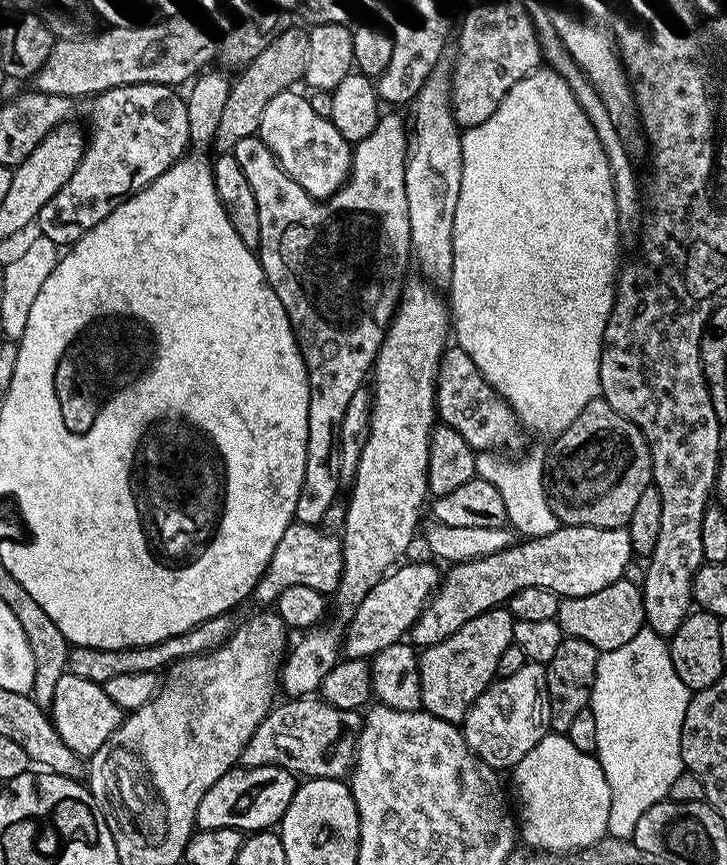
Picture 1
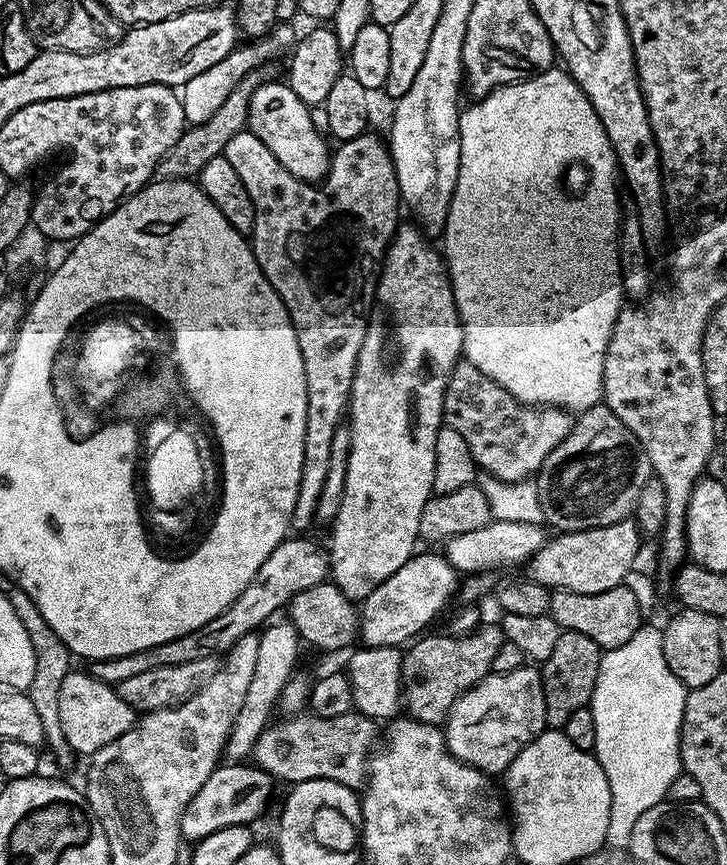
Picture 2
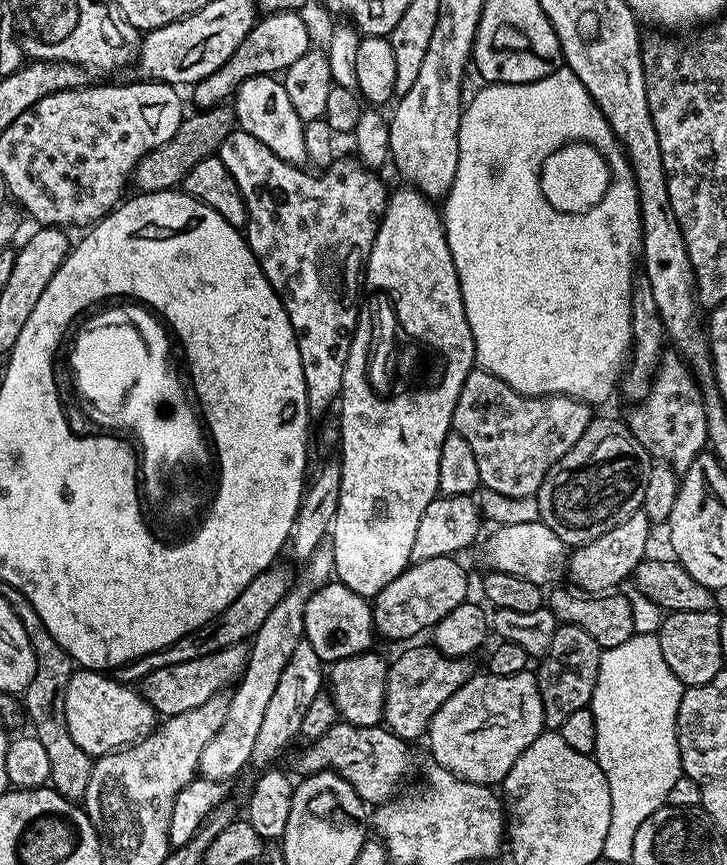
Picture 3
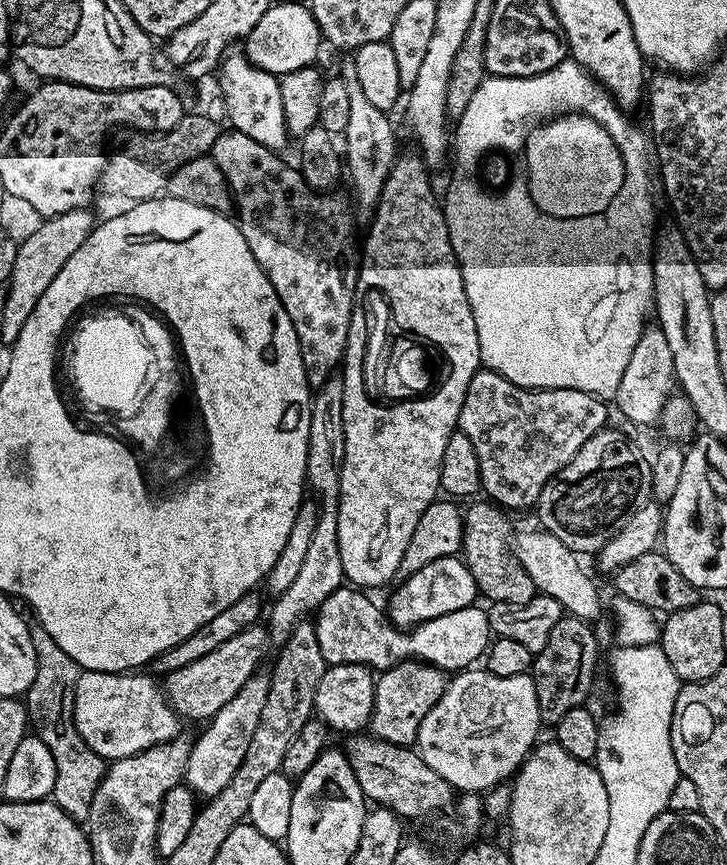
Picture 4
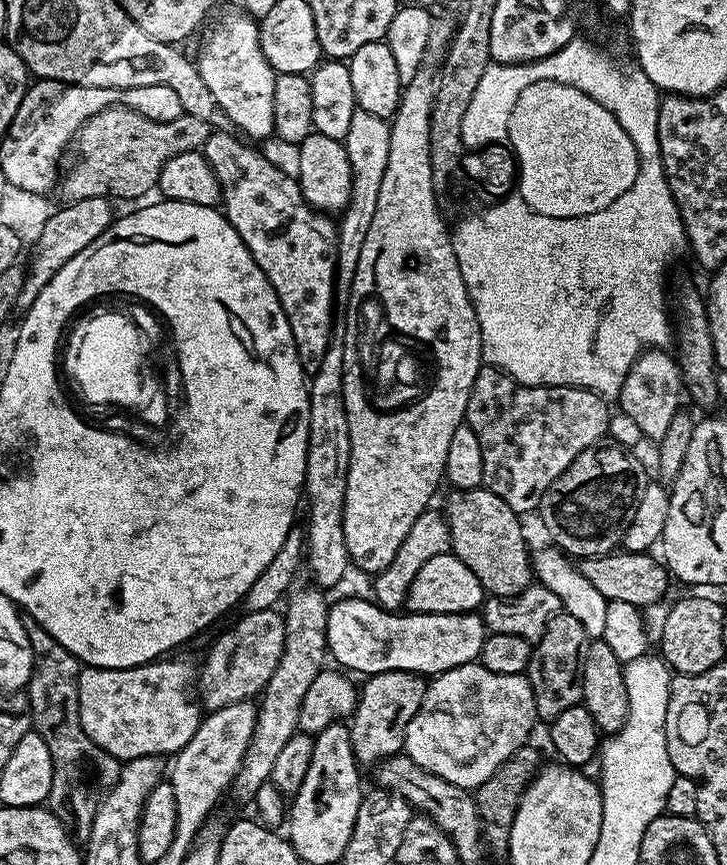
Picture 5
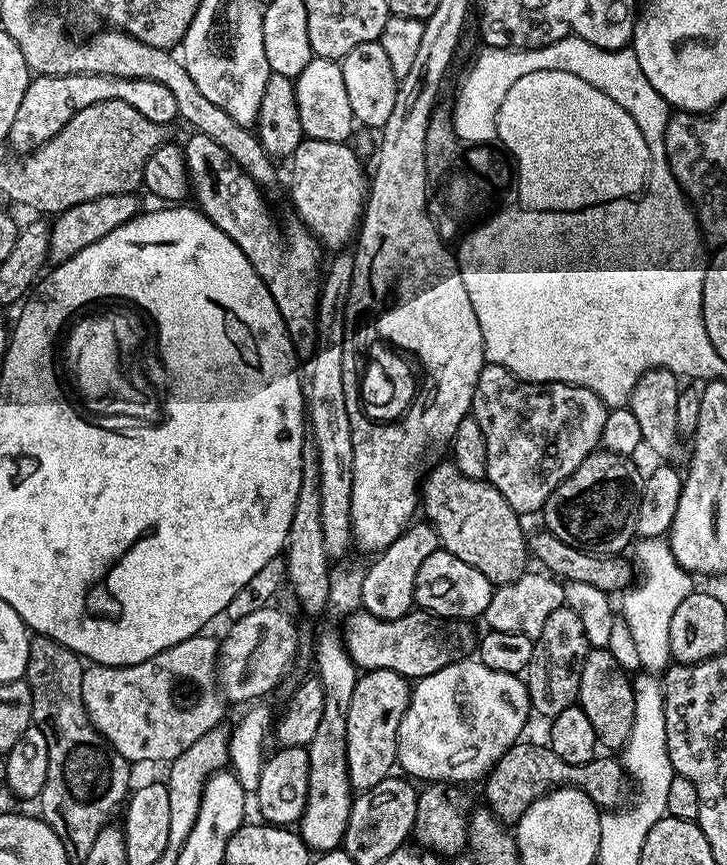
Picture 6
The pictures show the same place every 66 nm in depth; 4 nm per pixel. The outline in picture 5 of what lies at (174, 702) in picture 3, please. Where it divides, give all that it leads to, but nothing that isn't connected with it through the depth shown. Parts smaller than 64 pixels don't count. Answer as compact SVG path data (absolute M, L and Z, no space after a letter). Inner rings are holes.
M276 608L245 611L233 628L228 628L212 644L208 657L198 668L198 700L205 709L215 710L259 697L270 674L282 658L284 617Z

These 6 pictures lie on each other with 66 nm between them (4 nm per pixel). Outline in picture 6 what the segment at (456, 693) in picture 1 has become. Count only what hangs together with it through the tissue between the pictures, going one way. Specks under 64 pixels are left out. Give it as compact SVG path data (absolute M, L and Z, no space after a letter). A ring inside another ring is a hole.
M394 670L365 671L354 686L350 710L346 714L346 762L348 777L353 789L371 790L384 779L391 777L397 767L396 739L402 714L406 714L412 701L410 680Z

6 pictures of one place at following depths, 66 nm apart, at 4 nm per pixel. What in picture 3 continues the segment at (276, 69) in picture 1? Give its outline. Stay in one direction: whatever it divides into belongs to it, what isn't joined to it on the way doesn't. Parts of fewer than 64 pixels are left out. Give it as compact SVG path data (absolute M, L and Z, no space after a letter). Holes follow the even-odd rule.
M217 106L207 110L196 110L185 115L178 126L178 134L170 138L162 146L158 146L150 154L146 154L138 162L134 173L134 184L140 192L167 192L183 185L184 175L202 158L215 156L220 151L222 142L233 132L236 124L236 113L231 107Z

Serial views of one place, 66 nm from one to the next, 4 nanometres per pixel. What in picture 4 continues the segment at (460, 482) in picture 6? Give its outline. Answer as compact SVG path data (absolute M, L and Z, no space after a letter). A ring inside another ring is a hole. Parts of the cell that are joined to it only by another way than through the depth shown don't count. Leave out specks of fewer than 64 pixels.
M480 498L469 508L463 509L464 513L464 546L462 549L462 559L467 564L470 574L476 583L476 591L481 597L485 596L485 601L497 604L498 602L510 602L511 604L521 604L530 602L538 595L534 581L530 579L530 574L518 562L518 558L512 552L510 541L514 536L514 527L508 521L509 513L501 510L497 505L489 502L487 499Z

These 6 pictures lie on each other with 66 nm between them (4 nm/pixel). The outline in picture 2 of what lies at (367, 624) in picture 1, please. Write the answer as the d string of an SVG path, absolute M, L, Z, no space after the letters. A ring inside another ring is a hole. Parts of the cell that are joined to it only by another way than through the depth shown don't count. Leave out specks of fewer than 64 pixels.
M422 552L412 555L359 605L358 632L360 636L364 635L368 639L365 641L378 642L382 647L400 648L407 645L425 631L423 628L447 606L448 599L455 592L457 595L458 573L448 561L447 555L435 556L432 552Z

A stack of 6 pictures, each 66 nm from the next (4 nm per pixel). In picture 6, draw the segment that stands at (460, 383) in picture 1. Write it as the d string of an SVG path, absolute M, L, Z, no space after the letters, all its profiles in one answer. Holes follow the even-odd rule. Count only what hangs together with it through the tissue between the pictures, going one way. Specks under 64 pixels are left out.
M485 363L484 368L478 374L478 386L474 386L474 398L472 399L470 414L482 429L482 438L486 438L486 479L488 483L495 486L498 494L502 494L502 498L506 498L506 502L510 502L510 506L517 514L525 514L524 512L539 513L553 490L563 480L570 478L570 474L591 452L595 452L601 447L609 411L608 405L602 402L602 398L598 398L598 394L594 394L594 390L589 388L579 388L577 384L535 384L533 380L519 380L513 372L502 366Z

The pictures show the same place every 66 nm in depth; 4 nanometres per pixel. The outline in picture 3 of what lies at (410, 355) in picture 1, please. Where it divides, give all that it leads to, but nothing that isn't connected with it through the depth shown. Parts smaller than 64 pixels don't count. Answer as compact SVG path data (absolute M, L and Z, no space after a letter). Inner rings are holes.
M403 186L388 197L388 205L380 218L374 238L374 246L368 255L366 282L372 288L383 286L392 289L399 311L398 322L432 340L444 351L448 359L447 371L435 391L420 392L420 395L400 397L391 403L379 403L364 385L364 355L366 324L356 325L350 342L350 354L346 358L346 370L342 374L342 390L338 401L340 424L338 423L338 459L341 464L341 492L337 512L334 514L330 539L334 550L335 579L345 584L354 593L375 598L398 574L402 574L412 560L414 534L418 534L418 522L426 506L435 500L438 486L438 457L442 455L442 442L452 431L454 406L462 392L462 382L477 363L476 347L466 318L466 306L462 302L462 290L458 282L458 270L450 254L448 239L444 233L444 222L437 205L423 196L417 188Z

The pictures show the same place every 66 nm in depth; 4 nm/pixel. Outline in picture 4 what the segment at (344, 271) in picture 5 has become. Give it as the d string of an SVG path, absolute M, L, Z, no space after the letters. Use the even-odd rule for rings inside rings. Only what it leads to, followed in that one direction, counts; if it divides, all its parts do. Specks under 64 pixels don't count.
M348 62L348 64L342 65L338 72L338 78L346 86L346 95L350 98L350 119L346 122L346 130L342 134L342 140L344 140L342 156L346 161L346 178L348 174L348 180L352 183L352 192L356 195L357 205L355 204L355 207L357 209L360 207L362 211L371 213L380 200L382 190L386 186L386 178L398 159L396 132L392 129L391 122L388 121L389 113L378 110L378 106L374 106L367 100L366 94L362 91L362 85L358 82L358 70L355 63Z

